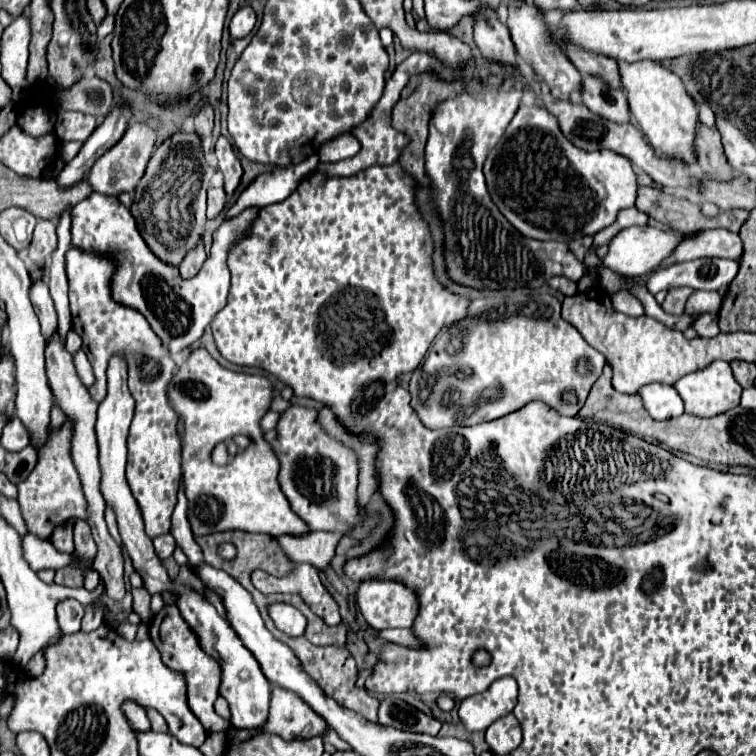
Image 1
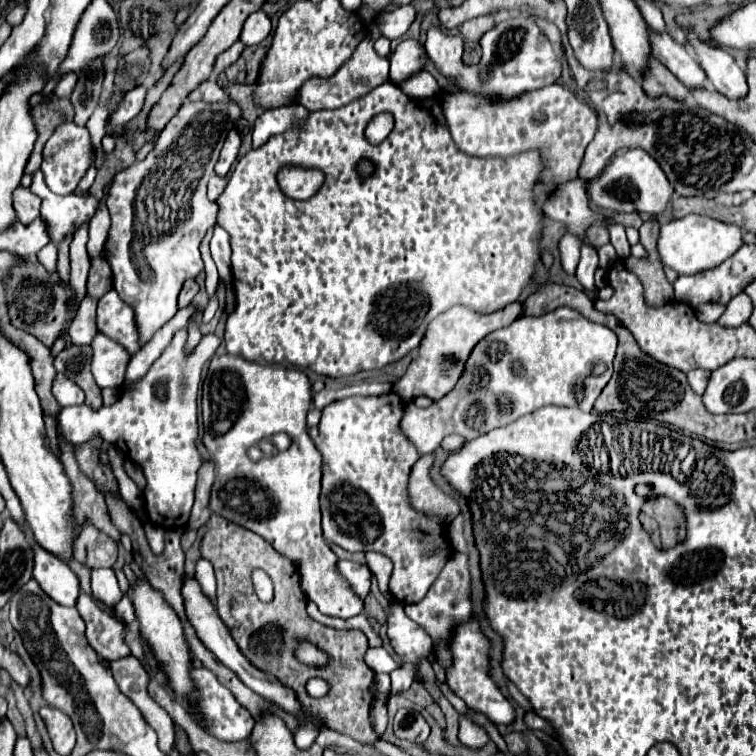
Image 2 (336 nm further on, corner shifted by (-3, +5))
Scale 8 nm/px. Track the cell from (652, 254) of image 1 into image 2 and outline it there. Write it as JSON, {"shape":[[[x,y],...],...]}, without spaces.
{"shape":[[[685,215],[683,219],[673,219],[671,223],[661,227],[661,237],[657,243],[663,265],[673,267],[679,275],[691,275],[713,269],[721,265],[727,257],[737,253],[741,245],[743,229],[731,223],[711,219],[707,215]]]}

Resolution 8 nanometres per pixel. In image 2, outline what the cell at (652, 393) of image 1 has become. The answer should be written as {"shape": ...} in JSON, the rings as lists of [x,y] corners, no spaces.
{"shape":[[[693,369],[687,373],[687,381],[697,395],[703,395],[703,391],[709,383],[709,377],[711,377],[711,371],[707,371],[707,369]]]}

